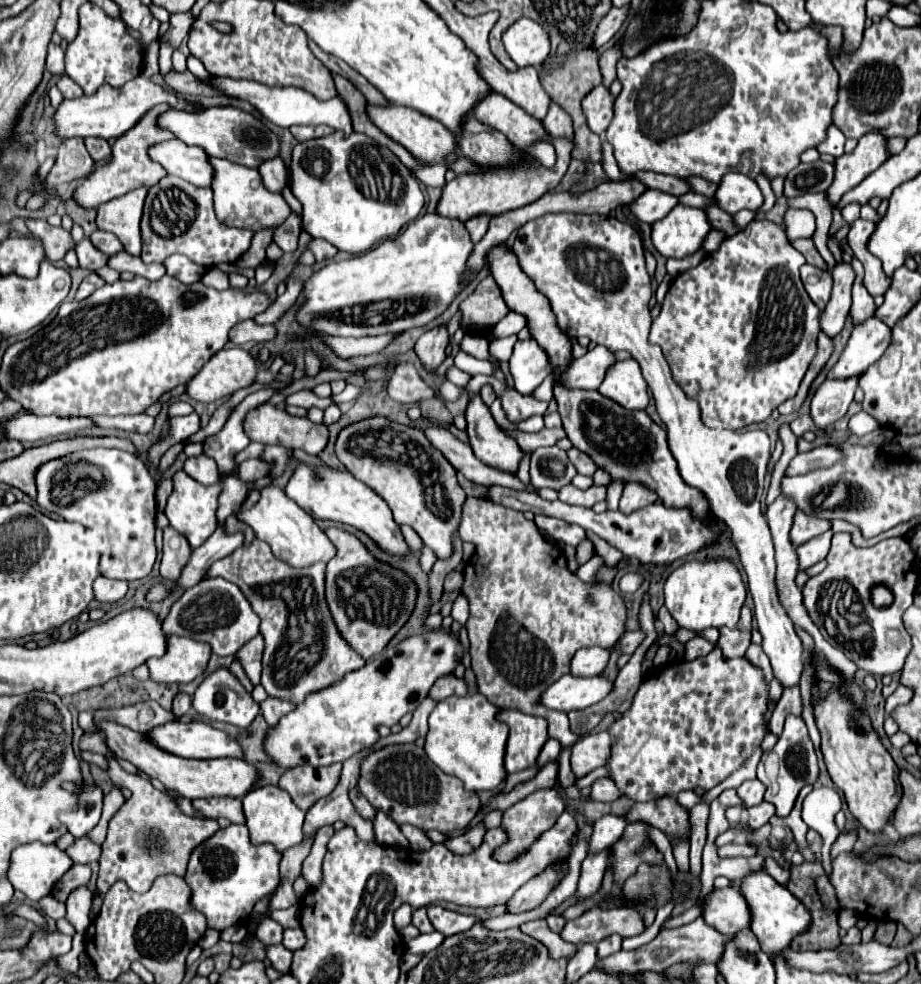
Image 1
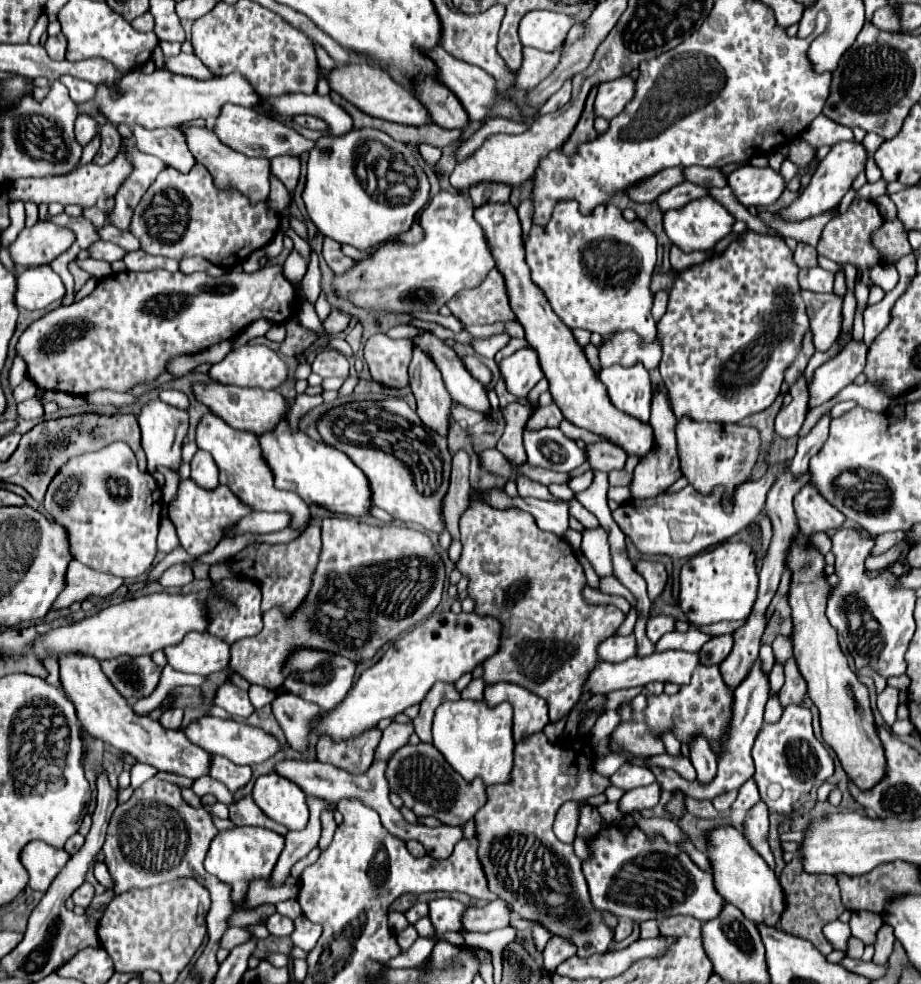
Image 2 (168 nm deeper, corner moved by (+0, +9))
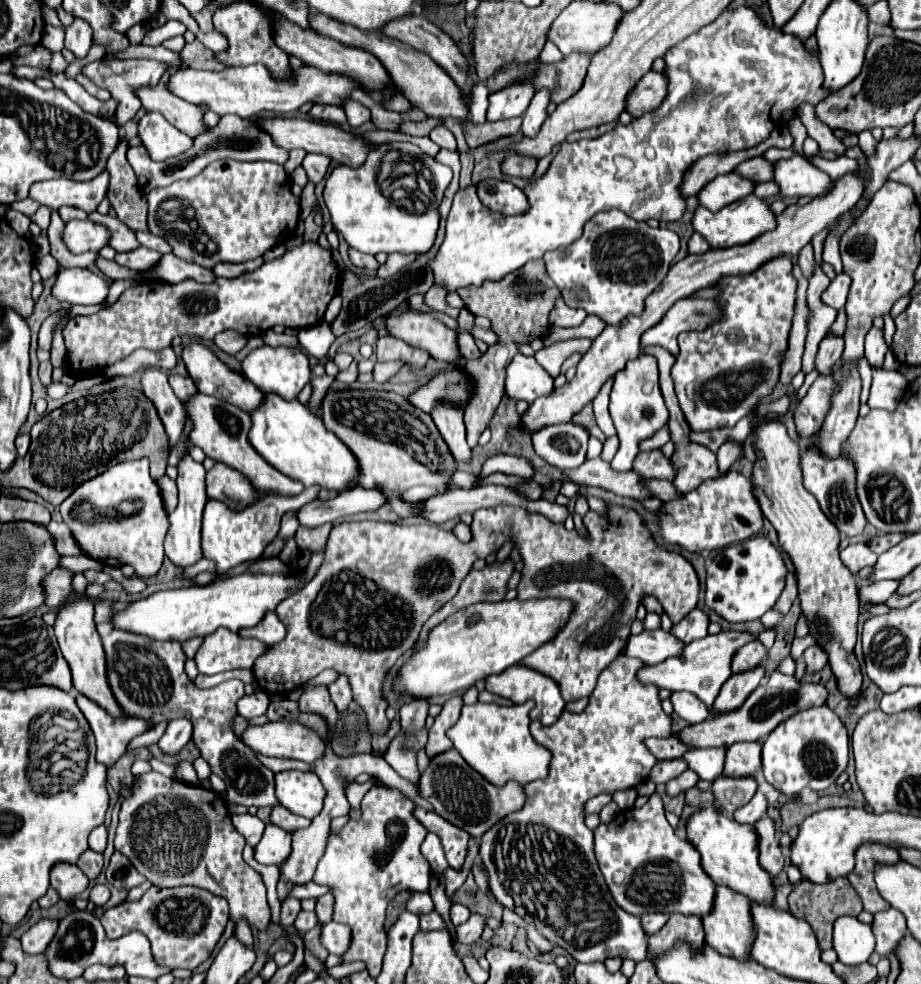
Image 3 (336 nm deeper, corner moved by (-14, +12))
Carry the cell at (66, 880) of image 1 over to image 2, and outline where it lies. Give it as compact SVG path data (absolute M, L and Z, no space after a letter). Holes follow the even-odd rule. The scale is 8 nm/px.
M96 863L94 865L94 877L98 879L98 883L102 883L106 889L112 889L112 883L110 883L110 875L106 871L106 865L104 863Z

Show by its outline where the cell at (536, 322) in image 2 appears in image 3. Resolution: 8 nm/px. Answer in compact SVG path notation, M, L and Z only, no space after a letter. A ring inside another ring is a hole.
M488 178L480 180L476 184L478 198L484 202L484 206L500 212L500 214L520 214L528 210L528 200L520 188L516 188L512 182Z

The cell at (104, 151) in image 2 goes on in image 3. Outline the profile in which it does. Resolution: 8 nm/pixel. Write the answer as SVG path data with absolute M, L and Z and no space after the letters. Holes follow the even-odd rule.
M120 140L116 152L108 160L106 168L110 174L108 200L116 210L118 218L124 220L124 224L128 224L132 230L146 230L148 202L146 198L142 198L136 174L126 160L126 150L128 150L126 140Z

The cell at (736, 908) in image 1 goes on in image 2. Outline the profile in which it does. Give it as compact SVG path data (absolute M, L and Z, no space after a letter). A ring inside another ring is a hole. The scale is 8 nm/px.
M608 825L606 829L600 831L596 839L588 841L588 847L590 847L590 859L582 863L582 871L588 881L592 905L600 911L610 911L618 917L628 917L636 923L642 923L646 919L662 919L670 915L690 915L706 923L714 919L714 915L720 915L720 911L726 905L724 897L716 891L712 873L706 873L700 867L696 867L688 857L688 853L682 851L680 847L668 845L662 839L648 841L638 827L634 827L630 833L624 833L618 825Z

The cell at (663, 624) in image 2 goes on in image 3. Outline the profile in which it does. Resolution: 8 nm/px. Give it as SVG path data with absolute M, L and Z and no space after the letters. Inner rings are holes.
M694 608L694 612L690 612L688 618L684 618L680 624L674 624L670 632L674 636L680 636L682 642L690 644L692 640L700 640L708 636L708 624L710 624L708 614L702 612L700 608Z

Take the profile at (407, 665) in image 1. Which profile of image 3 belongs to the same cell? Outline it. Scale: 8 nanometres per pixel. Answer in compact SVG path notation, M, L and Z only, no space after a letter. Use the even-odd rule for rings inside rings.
M542 598L542 600L502 600L502 602L480 602L468 608L462 608L440 622L428 638L428 644L418 652L412 654L406 664L400 668L396 690L406 692L412 698L430 698L440 694L454 694L468 690L476 680L486 678L490 674L500 674L508 666L518 664L524 656L534 652L536 648L544 646L552 640L560 628L568 624L568 618L574 612L572 600L556 600L556 598Z

